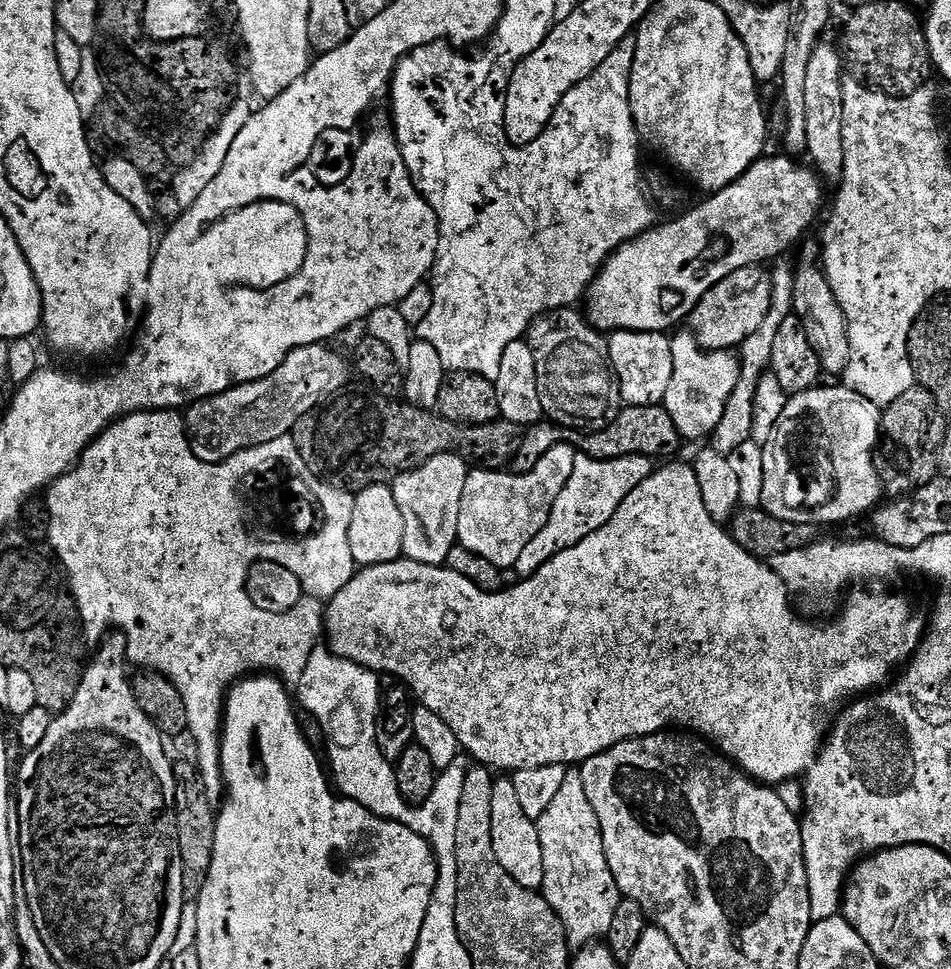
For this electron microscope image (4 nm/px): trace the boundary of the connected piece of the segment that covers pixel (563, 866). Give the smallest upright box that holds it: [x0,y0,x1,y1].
[536,771,622,945]

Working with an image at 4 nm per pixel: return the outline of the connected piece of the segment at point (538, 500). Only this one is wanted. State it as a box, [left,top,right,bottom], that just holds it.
[458,443,579,569]

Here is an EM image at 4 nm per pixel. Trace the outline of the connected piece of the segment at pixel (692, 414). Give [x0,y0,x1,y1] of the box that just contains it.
[663,356,738,441]

